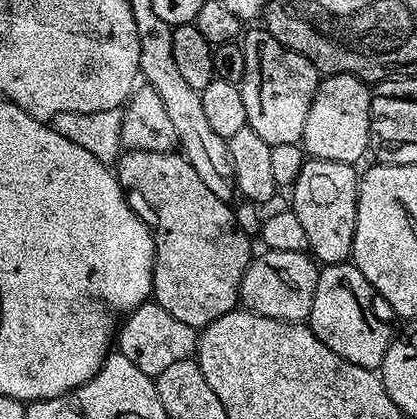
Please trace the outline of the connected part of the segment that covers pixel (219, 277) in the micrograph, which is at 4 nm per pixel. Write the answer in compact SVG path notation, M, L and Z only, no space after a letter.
M136 149L124 152L117 162L117 176L120 185L128 194L140 197L147 204L149 212L155 216L155 225L153 221L153 236L155 239L155 266L153 267L153 283L151 284L151 292L156 305L165 307L165 311L169 311L169 315L173 315L173 319L181 319L181 323L189 323L189 327L193 327L196 331L202 331L206 325L213 323L213 319L221 319L221 315L231 312L240 304L239 288L241 287L241 279L245 275L245 271L249 267L253 256L252 238L238 226L235 218L234 208L228 202L222 201L208 187L205 187L204 180L197 175L196 171L189 164L182 152L172 151L170 153L158 153L157 151L137 151Z

